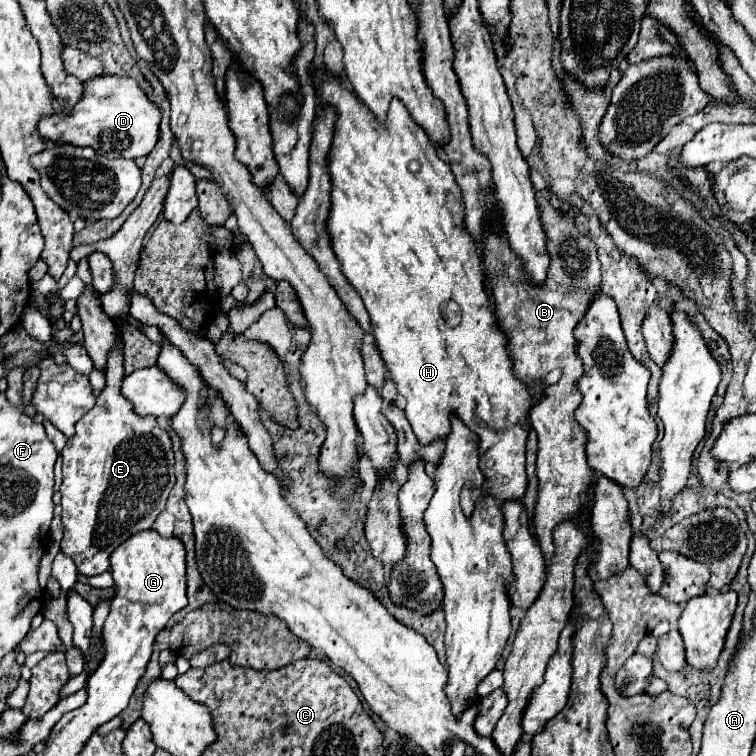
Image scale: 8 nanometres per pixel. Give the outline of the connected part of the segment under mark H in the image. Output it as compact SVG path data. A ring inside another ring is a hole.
M318 70L314 72L314 84L316 84L316 90L318 90L318 106L324 102L328 106L334 106L336 112L338 112L338 120L336 120L336 136L334 136L334 142L332 142L332 150L330 150L330 176L332 176L332 210L330 210L330 218L328 218L328 232L332 236L332 248L334 248L334 254L336 258L340 260L340 266L342 266L342 272L344 276L348 278L348 282L356 288L356 292L360 294L360 298L364 300L366 304L366 310L372 318L372 328L374 328L374 338L376 338L376 344L382 352L382 358L384 362L388 364L390 372L392 372L392 380L398 388L398 394L406 398L406 418L418 438L418 442L422 446L438 440L438 438L446 438L450 434L450 414L458 416L460 420L464 420L464 424L480 438L480 470L484 474L484 484L480 488L472 488L472 484L464 484L462 492L460 492L460 504L462 504L462 510L464 514L470 518L472 512L474 512L474 506L476 502L490 492L490 496L494 496L496 500L500 502L506 502L506 500L522 500L524 496L524 490L526 490L526 468L524 468L524 460L526 460L526 440L528 440L528 432L530 432L530 424L528 424L528 412L530 408L540 400L542 396L542 390L550 384L556 384L560 380L560 370L556 372L550 372L548 376L544 376L544 382L536 384L536 386L528 386L526 382L518 380L512 372L512 356L508 352L508 338L506 334L500 330L498 326L498 320L494 316L494 308L490 304L490 298L484 290L484 272L482 272L482 258L478 254L478 248L476 248L476 242L472 242L472 236L468 234L468 230L464 230L464 200L460 198L460 188L456 186L456 180L454 180L454 174L450 170L450 166L446 162L440 160L438 156L438 150L436 146L430 142L430 138L426 136L426 132L410 118L406 106L400 102L400 100L392 100L390 104L390 110L388 110L388 116L386 116L386 122L378 122L374 118L374 114L368 110L366 104L362 104L350 90L342 88L340 82L336 78L330 78L324 70ZM448 300L454 300L460 304L462 308L462 322L458 326L448 326L444 324L444 318L440 314L440 304L442 302L448 302Z

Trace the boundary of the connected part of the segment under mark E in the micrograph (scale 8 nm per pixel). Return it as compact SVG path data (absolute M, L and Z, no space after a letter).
M116 348L108 358L106 368L106 388L96 398L96 406L84 414L76 424L76 434L68 438L62 450L62 472L64 482L60 486L62 494L62 524L64 538L60 550L70 556L84 576L96 576L110 568L110 554L128 536L140 530L152 528L156 516L164 510L166 498L174 486L174 452L170 434L158 426L154 416L138 416L132 404L122 396L120 384L124 378L124 356Z

